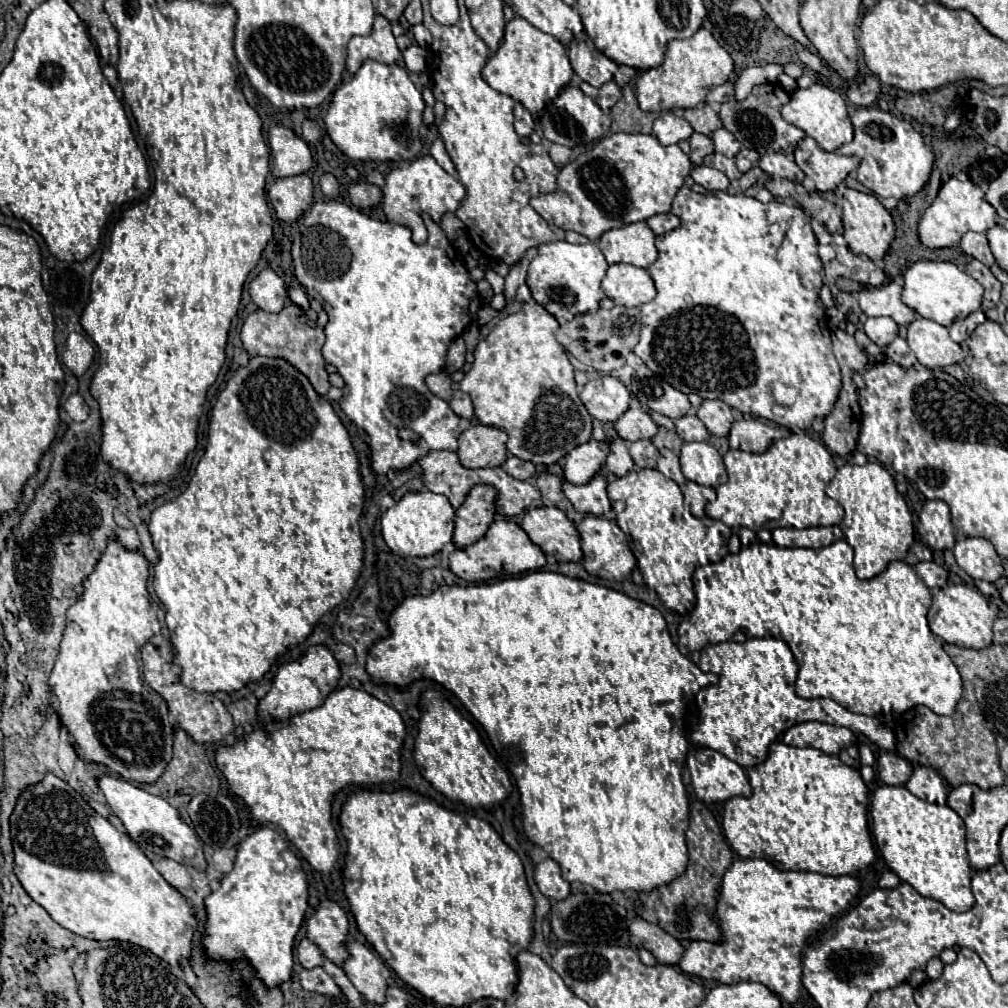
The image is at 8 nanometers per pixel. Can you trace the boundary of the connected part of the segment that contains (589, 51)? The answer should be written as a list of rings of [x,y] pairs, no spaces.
[[[585,31],[571,39],[571,43],[567,45],[567,55],[571,59],[573,71],[593,87],[601,87],[603,83],[611,81],[617,71],[617,63],[607,59]]]

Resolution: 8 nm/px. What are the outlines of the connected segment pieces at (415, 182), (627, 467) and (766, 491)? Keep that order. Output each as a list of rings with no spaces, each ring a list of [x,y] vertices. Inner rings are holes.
[[[425,155],[409,163],[409,167],[393,169],[385,177],[383,213],[391,223],[409,227],[413,241],[417,245],[423,245],[427,241],[427,225],[423,221],[423,213],[429,215],[435,223],[439,223],[447,211],[457,211],[463,199],[465,199],[465,187],[445,169],[441,169],[431,155]]]
[[[615,439],[615,441],[611,443],[611,451],[609,451],[609,455],[607,455],[605,467],[607,467],[609,473],[613,473],[613,475],[617,475],[617,477],[627,475],[627,473],[635,467],[635,463],[633,463],[633,459],[631,459],[631,455],[629,455],[629,449],[627,449],[627,445],[625,445],[623,439]]]
[[[791,433],[775,441],[765,453],[727,451],[723,457],[729,481],[717,487],[717,499],[705,507],[707,517],[719,519],[737,529],[773,531],[777,527],[817,527],[841,525],[843,507],[825,495],[825,479],[833,479],[837,469],[829,449],[807,433]]]

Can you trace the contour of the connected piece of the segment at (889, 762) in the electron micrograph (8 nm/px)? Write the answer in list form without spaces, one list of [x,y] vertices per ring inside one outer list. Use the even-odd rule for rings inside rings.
[[[893,751],[879,755],[877,765],[879,765],[879,779],[887,785],[905,785],[907,779],[913,775],[911,763]]]

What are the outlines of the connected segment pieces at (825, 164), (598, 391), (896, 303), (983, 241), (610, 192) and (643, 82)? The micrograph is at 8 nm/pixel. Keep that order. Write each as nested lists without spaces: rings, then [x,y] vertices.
[[[805,137],[795,147],[795,163],[815,181],[817,191],[833,191],[853,169],[859,167],[861,159],[823,151],[815,139]]]
[[[601,375],[587,381],[581,391],[581,401],[595,419],[615,423],[629,409],[631,393],[617,377]]]
[[[889,281],[881,287],[863,287],[859,291],[859,307],[869,317],[887,315],[899,325],[909,325],[917,313],[901,301],[901,293],[903,285],[897,281]]]
[[[965,233],[961,239],[961,249],[987,267],[995,265],[995,257],[991,253],[991,247],[989,247],[985,233]]]
[[[615,133],[603,137],[593,149],[581,153],[575,161],[565,165],[557,175],[557,191],[549,195],[539,195],[531,199],[531,207],[549,223],[555,223],[561,229],[577,231],[591,241],[597,241],[605,231],[623,227],[627,223],[645,221],[655,213],[669,213],[671,203],[685,183],[685,177],[691,173],[693,163],[681,151],[679,145],[663,147],[655,135],[631,135],[631,133]]]
[[[699,29],[689,39],[671,41],[665,53],[665,61],[659,67],[647,69],[637,77],[637,101],[643,111],[671,111],[671,109],[691,109],[705,103],[709,89],[729,81],[733,75],[733,59],[715,41],[711,31]]]

